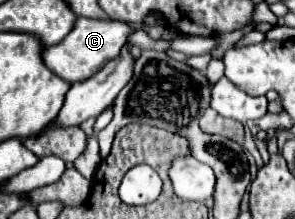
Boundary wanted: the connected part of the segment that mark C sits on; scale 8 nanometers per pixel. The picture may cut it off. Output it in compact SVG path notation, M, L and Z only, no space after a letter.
M79 17L73 31L57 45L51 45L45 49L43 59L45 65L51 67L51 71L55 75L59 75L61 79L67 79L69 83L77 83L77 81L85 81L91 75L95 75L107 61L119 57L121 49L129 43L129 35L135 29L129 27L123 21L107 21L107 19L87 19L87 17Z

